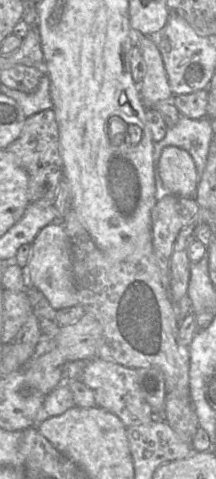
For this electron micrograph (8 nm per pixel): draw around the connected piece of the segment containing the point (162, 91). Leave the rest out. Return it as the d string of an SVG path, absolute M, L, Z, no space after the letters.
M143 35L138 47L147 67L140 84L140 94L144 105L147 108L153 108L157 103L172 101L174 95L169 85L162 55L155 41L150 36Z

